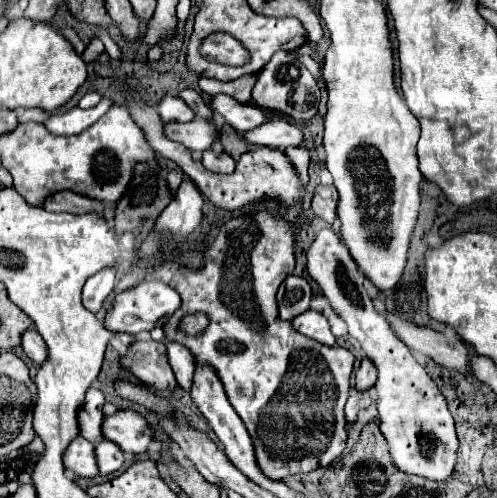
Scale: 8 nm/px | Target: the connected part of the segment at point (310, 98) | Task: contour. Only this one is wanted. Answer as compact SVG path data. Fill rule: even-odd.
M277 52L271 62L257 74L259 80L253 88L253 104L259 108L269 108L269 110L279 110L285 116L293 120L309 120L317 114L317 104L319 104L319 86L311 72L295 60L295 54L289 52Z

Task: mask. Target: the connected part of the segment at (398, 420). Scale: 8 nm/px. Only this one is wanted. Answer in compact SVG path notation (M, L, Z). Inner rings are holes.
M323 228L317 234L307 252L307 272L319 284L335 314L349 326L349 336L359 344L363 354L377 368L375 390L379 402L381 432L389 442L389 452L395 466L407 474L425 476L435 482L449 478L455 466L459 444L447 402L427 370L393 334L387 318L373 308L373 300L363 286L363 274L359 272L355 260L335 230Z

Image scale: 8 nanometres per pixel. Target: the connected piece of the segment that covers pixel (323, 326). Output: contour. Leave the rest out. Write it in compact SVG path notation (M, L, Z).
M307 310L307 312L299 314L293 320L293 326L297 332L301 332L301 334L305 334L305 336L321 342L321 344L327 344L327 346L335 344L335 336L331 334L329 320L317 310Z

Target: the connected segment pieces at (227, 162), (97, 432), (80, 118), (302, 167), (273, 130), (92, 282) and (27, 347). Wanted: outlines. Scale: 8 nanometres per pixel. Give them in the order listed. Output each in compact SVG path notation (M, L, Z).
M205 150L203 152L203 166L211 172L217 172L217 174L231 174L235 170L235 160L225 152Z
M89 388L85 394L83 410L79 410L79 434L89 442L101 440L101 422L103 422L103 408L105 398L97 388Z
M103 98L95 108L91 110L81 110L81 108L73 108L61 116L53 114L51 118L47 118L43 124L45 128L55 134L55 136L73 136L73 134L81 134L83 130L87 130L91 124L95 124L107 110L111 108L111 100Z
M289 150L284 151L286 156L293 162L301 180L303 180L303 190L307 187L309 182L308 168L310 163L310 156L308 150L293 150L292 155L289 155Z
M271 118L257 126L255 130L245 132L245 140L253 146L263 144L263 146L277 146L277 148L289 148L289 146L299 146L303 140L303 132L295 126L289 124L285 118Z
M107 268L91 276L83 286L83 306L97 314L103 308L105 298L115 286L115 268Z
M35 328L23 332L21 348L23 348L23 352L25 352L35 364L41 364L41 362L47 358L47 346L45 346L41 334L39 334Z

